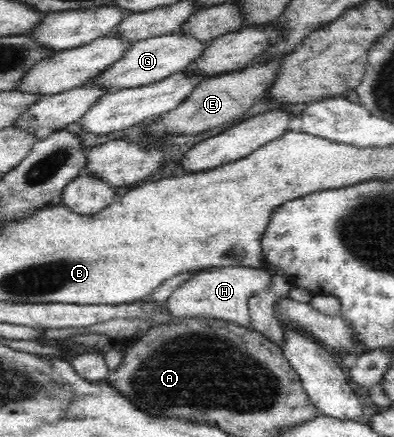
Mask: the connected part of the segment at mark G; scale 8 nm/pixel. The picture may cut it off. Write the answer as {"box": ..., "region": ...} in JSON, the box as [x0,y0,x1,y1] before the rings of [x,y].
{"box":[86,33,208,92],"region":[[[183,33],[164,34],[134,41],[118,62],[113,62],[112,66],[108,66],[104,72],[86,83],[110,92],[152,84],[171,74],[184,71],[188,64],[200,58],[199,54],[207,44],[208,41],[202,42],[196,41],[195,38],[184,37]]]}

